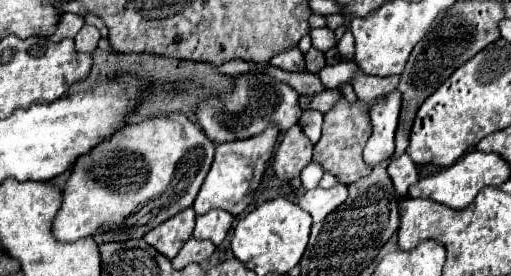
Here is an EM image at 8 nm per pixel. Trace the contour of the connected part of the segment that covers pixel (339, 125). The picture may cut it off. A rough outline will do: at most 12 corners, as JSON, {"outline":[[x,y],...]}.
{"outline":[[359,102],[325,114],[313,160],[351,184],[371,172],[361,158],[371,136]]}

